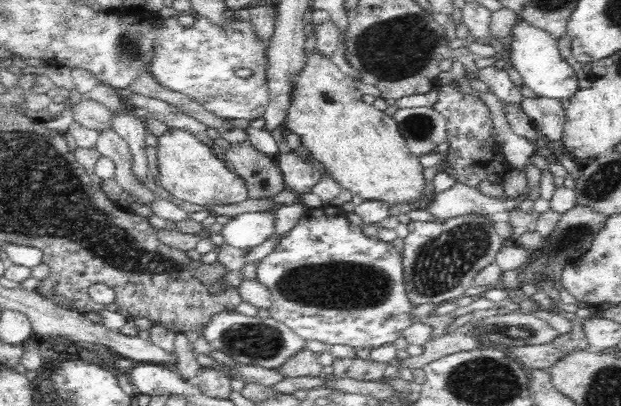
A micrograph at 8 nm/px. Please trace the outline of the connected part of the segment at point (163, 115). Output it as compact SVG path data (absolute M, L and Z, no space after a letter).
M132 94L126 99L131 102L132 109L140 108L149 111L149 118L152 117L155 120L159 120L165 125L168 125L169 128L181 128L195 134L195 137L204 142L205 145L211 145L213 155L223 159L223 162L228 164L228 159L225 158L225 154L223 154L223 148L213 143L214 139L207 135L206 125L203 125L203 123L197 121L197 119L186 115L183 111L175 108L175 106L171 106L169 103L165 103L165 101L160 101L159 99L138 94Z

